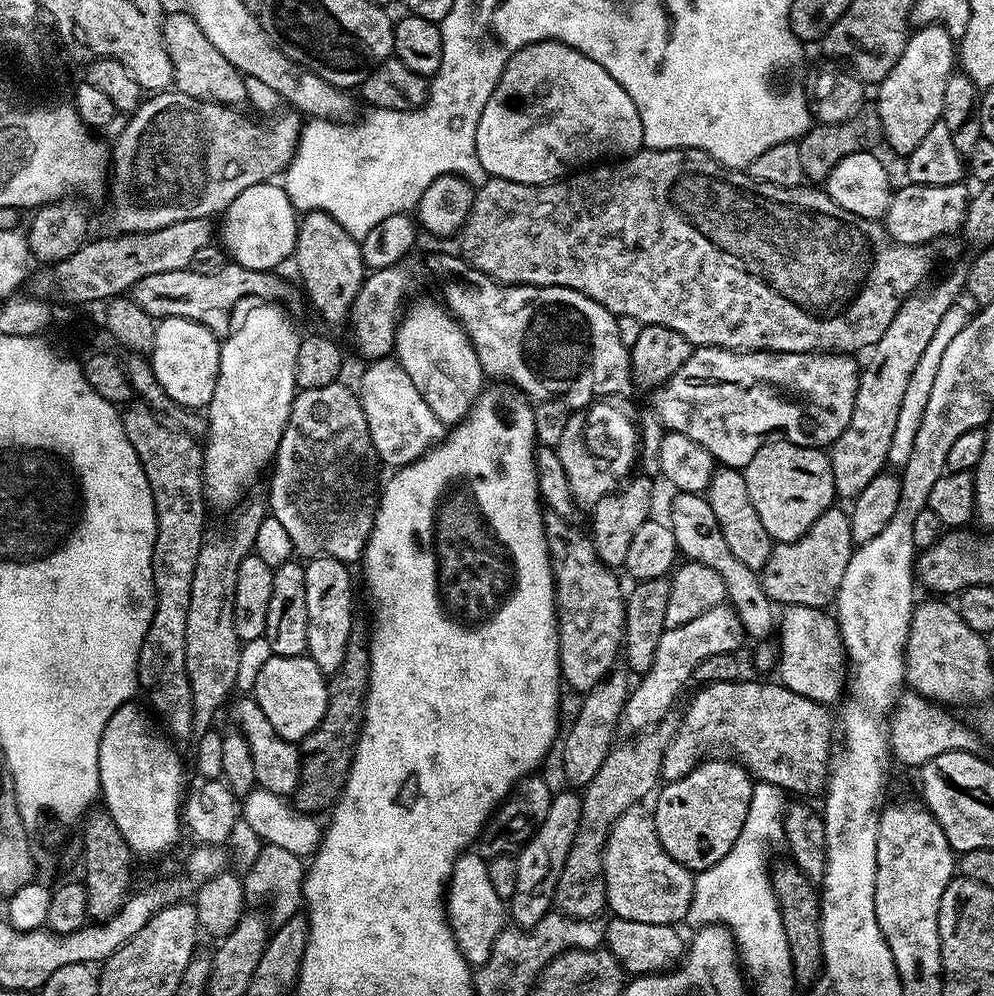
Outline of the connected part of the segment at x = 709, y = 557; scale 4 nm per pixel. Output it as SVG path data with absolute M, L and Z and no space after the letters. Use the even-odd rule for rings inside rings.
M679 492L673 495L670 504L672 520L670 527L676 539L676 551L685 561L710 566L722 578L726 586L726 600L730 607L738 614L744 627L745 637L753 641L764 642L773 635L778 624L778 612L774 601L766 594L760 581L761 573L750 570L746 562L738 562L734 554L730 554L730 546L726 546L726 538L722 535L722 526L718 526L718 518L714 518L714 510L705 495L694 492Z

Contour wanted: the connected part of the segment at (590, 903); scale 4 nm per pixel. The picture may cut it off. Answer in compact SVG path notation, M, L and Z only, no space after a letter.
M669 714L659 724L641 731L633 744L613 747L608 753L606 762L602 762L602 770L594 774L590 783L583 785L580 796L580 825L576 831L574 842L570 846L570 854L566 858L566 866L562 866L562 874L558 874L555 907L565 916L578 920L595 920L606 908L604 895L604 847L608 841L614 822L626 810L637 807L644 799L651 797L661 783L660 767L664 751L676 736L678 720Z

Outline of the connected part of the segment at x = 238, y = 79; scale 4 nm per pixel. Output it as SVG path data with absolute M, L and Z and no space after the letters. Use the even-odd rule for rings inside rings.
M187 10L169 11L165 15L164 45L166 54L170 54L175 91L190 98L225 106L247 105L245 76L237 68L230 66L226 58L222 58L222 53L208 41L206 34L202 34L198 22Z

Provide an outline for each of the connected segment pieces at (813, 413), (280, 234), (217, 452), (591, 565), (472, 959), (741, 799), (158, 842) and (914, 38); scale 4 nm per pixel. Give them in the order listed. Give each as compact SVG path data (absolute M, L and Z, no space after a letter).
M697 347L686 358L686 362L664 384L651 393L652 404L656 407L655 419L664 425L665 429L678 434L686 434L686 438L694 438L698 446L702 446L714 457L717 465L725 468L739 468L743 470L758 454L758 450L767 444L779 440L789 440L791 444L806 446L807 448L827 449L835 444L836 439L846 430L850 422L850 414L854 414L854 398L860 381L861 365L855 364L853 357L848 354L833 354L831 352L742 352L735 348L701 348Z
M276 182L246 186L234 202L228 204L218 226L218 238L231 263L250 270L271 272L293 259L296 251L298 213L286 190Z
M260 302L252 308L244 316L244 321L237 323L235 327L229 331L228 335L223 337L220 345L220 365L218 366L218 382L214 386L214 398L210 398L206 409L206 437L208 436L208 444L203 445L204 449L204 499L209 505L217 504L220 508L231 509L237 505L245 495L244 490L253 482L256 473L264 466L275 461L276 451L282 442L282 434L286 430L286 422L290 418L290 410L292 403L297 394L297 386L295 384L294 370L295 362L298 359L298 348L302 339L302 332L296 329L296 324L279 308L281 306L276 302Z
M548 512L544 518L544 537L548 543L548 557L552 563L552 580L556 583L556 629L560 647L560 675L563 683L568 684L577 694L588 692L598 686L608 673L617 667L622 652L624 638L625 589L620 589L620 580L615 571L607 568L598 558L591 539L568 524L565 517L556 512Z
M465 854L456 860L446 889L446 911L458 950L467 958L469 965L479 966L487 962L498 934L506 927L506 904L498 898L490 883L488 861L483 856Z
M716 758L701 760L696 769L681 780L667 781L654 796L656 808L654 807L652 817L658 830L658 842L662 842L662 850L666 850L666 854L670 854L674 862L686 866L694 874L714 866L714 862L722 862L722 858L730 854L738 834L742 834L742 822L746 822L746 814L750 810L754 780L748 775L748 769L732 758L712 759Z
M136 702L114 710L110 722L106 722L106 730L102 730L102 742L98 746L103 807L137 857L160 856L175 846L180 830L182 832L182 801L186 795L184 764L176 753L177 745L145 712Z
M943 24L917 27L905 42L902 56L881 81L876 92L874 110L882 122L883 143L889 144L900 158L906 158L926 138L930 126L942 119L942 98L946 98L946 82L958 64L958 44Z

